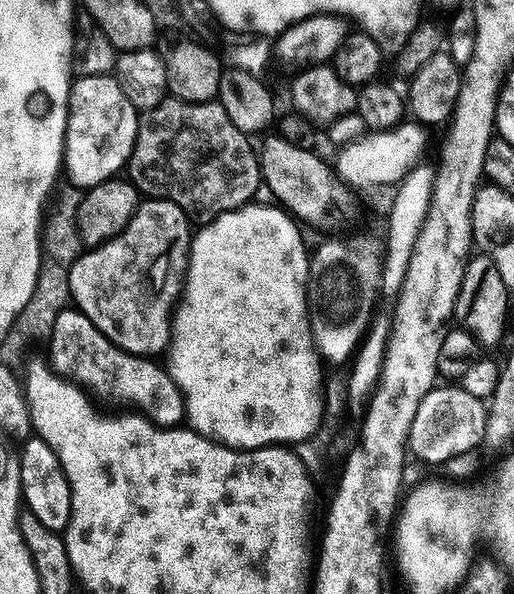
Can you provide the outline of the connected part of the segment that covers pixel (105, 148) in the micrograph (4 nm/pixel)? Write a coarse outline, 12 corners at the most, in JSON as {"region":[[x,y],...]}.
{"region":[[114,74],[71,85],[63,146],[76,188],[131,160],[139,108]]}

